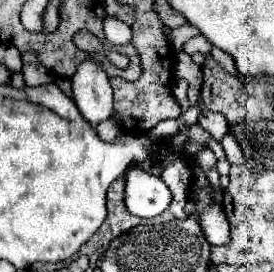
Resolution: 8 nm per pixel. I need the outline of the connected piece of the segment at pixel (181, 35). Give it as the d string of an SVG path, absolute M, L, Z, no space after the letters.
M186 23L179 28L171 30L168 38L174 49L180 51L186 41L199 34L200 32L195 26Z

